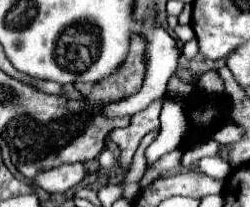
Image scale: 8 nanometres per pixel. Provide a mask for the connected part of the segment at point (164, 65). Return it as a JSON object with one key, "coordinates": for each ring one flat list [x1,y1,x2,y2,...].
{"coordinates":[[155,27,149,35,147,35,147,47,145,47,145,83,141,87,141,91,137,91,135,95,123,99,123,101,117,101,117,103,109,103,101,109,101,113,105,117,125,117,125,115,135,115,137,111,145,109,151,101,159,99,165,95,165,85,169,81,169,77,175,73,177,69,177,61,181,57,181,51,177,47,177,41,163,29,163,27]]}

